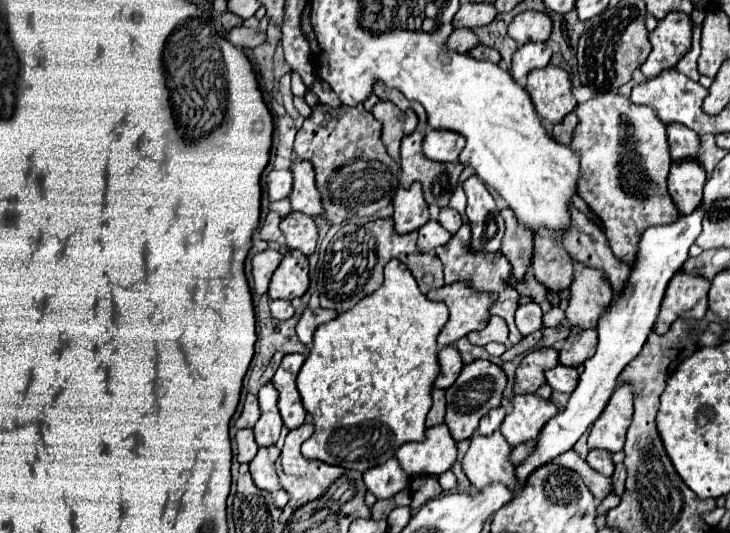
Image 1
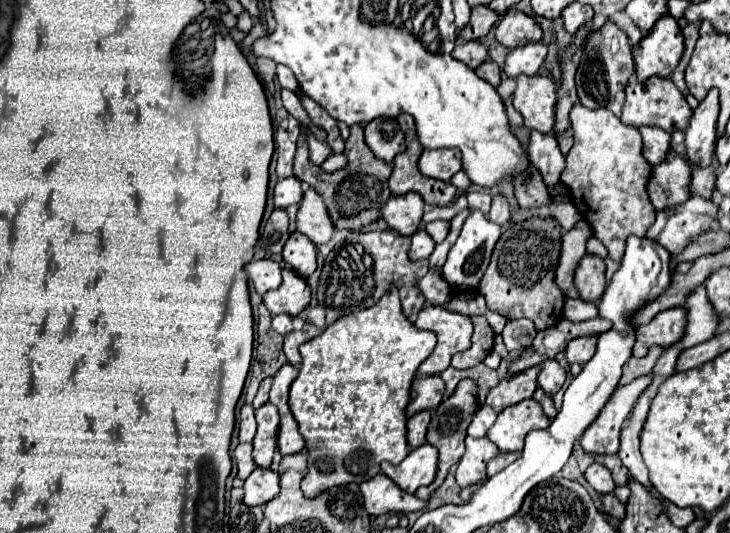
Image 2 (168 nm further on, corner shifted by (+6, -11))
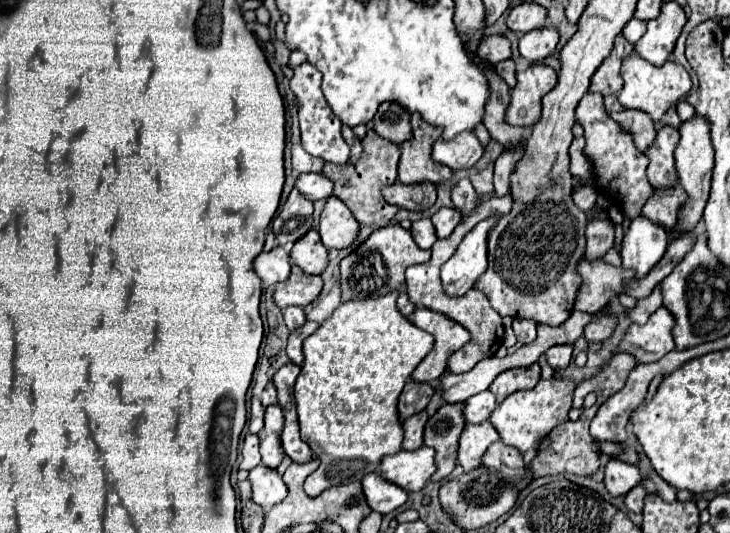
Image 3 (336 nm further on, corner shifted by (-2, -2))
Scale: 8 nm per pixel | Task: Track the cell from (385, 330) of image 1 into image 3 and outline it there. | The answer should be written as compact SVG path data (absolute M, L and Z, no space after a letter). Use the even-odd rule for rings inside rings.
M388 293L378 299L342 303L332 317L304 339L304 365L294 385L294 397L298 405L300 435L322 461L304 483L304 491L310 497L320 495L334 485L360 481L364 475L378 469L384 455L396 455L402 451L404 429L398 415L398 397L412 371L432 351L434 337L418 329L398 311L396 297L398 293Z

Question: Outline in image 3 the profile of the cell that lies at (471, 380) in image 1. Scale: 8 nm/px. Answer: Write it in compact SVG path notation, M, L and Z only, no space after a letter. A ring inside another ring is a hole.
M444 403L434 417L428 419L424 445L436 449L436 473L432 481L446 479L458 463L458 441L466 427L464 403Z

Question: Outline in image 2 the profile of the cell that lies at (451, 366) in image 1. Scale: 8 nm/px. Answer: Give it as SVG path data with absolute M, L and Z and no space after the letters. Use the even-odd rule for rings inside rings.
M426 376L426 378L416 378L412 382L412 396L406 408L406 418L414 416L416 412L422 410L432 410L442 402L444 394L444 382L440 376Z

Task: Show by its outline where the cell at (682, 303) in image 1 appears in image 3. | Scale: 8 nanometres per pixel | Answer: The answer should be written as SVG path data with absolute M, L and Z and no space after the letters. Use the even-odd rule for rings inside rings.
M660 307L656 313L652 313L646 325L630 325L618 351L632 353L640 363L658 361L662 355L674 349L672 327L674 315L666 307Z

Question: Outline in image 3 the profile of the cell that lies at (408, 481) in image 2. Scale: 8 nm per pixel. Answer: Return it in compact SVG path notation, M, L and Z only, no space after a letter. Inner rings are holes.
M426 445L414 451L400 451L398 455L388 455L378 467L378 473L384 479L390 479L408 493L420 491L434 471L434 449Z

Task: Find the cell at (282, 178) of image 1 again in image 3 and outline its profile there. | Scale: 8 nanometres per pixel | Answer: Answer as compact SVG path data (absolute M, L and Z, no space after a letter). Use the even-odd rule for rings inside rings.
M302 173L298 175L294 187L310 201L326 199L332 193L332 183L322 173Z

